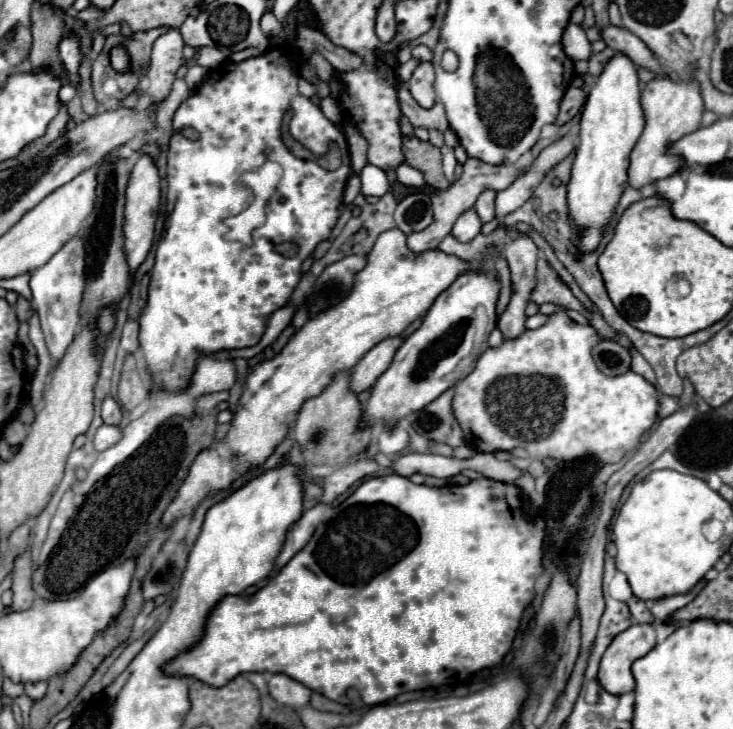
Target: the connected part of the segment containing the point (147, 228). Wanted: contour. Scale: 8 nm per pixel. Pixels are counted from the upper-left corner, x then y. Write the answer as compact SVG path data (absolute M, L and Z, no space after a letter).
M142 155L136 165L132 167L130 181L126 187L126 209L124 209L124 253L128 259L128 267L134 273L140 263L146 259L152 241L154 241L154 229L160 209L160 193L162 193L162 179L156 167L156 161L150 155Z

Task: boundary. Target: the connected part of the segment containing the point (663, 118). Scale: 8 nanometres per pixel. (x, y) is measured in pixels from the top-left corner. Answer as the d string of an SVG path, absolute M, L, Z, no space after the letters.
M656 75L652 81L646 83L642 91L642 107L646 115L646 125L636 147L632 149L628 169L628 181L634 187L644 187L658 179L664 179L672 175L680 165L680 161L674 155L666 155L666 145L676 139L682 139L684 135L700 127L700 117L704 111L700 83L696 83L696 79L678 81L670 75Z

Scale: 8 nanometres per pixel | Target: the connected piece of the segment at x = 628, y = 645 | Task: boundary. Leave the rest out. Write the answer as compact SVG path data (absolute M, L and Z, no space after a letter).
M632 625L618 633L600 661L598 683L612 695L624 695L634 689L630 665L644 657L656 645L654 625Z

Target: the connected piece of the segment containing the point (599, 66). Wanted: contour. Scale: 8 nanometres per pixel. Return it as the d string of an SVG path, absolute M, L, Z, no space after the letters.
M606 47L606 49L600 51L600 53L594 53L594 55L588 59L588 73L594 75L594 77L598 77L598 75L602 73L602 69L604 69L604 63L606 63L612 55L614 55L614 51L612 51L610 47Z

